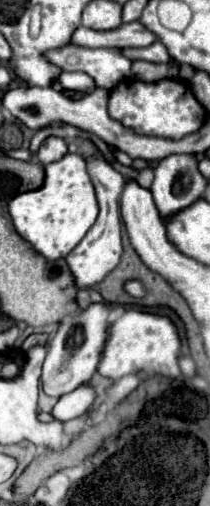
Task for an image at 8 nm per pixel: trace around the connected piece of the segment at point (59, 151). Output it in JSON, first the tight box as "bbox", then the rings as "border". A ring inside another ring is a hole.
{"bbox":[37,137,67,165],"border":[[[47,137],[37,153],[37,157],[43,165],[59,161],[63,155],[67,155],[67,143],[61,137]]]}

